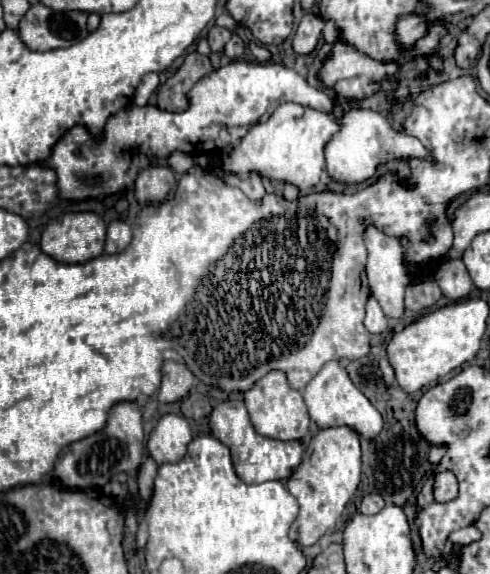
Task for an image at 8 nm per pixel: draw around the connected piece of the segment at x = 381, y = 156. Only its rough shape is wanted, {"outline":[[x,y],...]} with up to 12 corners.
{"outline":[[349,108],[325,144],[331,180],[361,184],[385,162],[433,160],[377,110]]}

